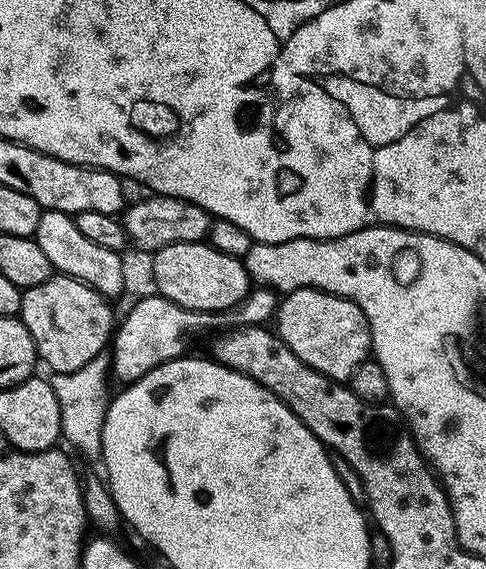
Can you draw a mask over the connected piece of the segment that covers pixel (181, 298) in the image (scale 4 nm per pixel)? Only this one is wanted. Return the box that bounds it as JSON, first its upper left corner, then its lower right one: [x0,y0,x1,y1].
[152,243,254,313]

